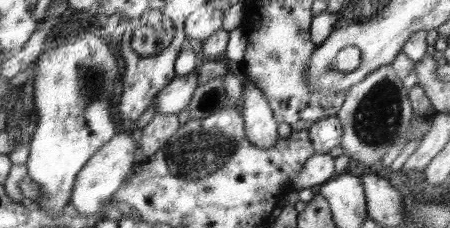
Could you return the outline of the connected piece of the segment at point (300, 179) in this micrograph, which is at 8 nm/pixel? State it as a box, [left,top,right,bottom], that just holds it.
[293,153,336,192]

